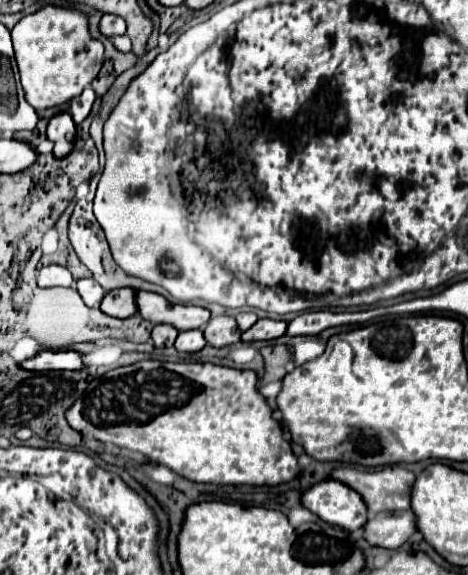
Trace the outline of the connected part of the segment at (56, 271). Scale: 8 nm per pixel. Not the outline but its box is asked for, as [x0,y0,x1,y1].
[37,265,75,287]

